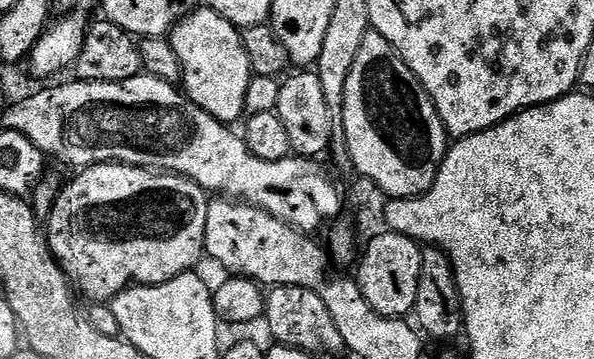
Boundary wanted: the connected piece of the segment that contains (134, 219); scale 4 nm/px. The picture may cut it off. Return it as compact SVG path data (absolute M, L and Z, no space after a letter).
M115 163L90 165L81 168L77 173L80 174L69 185L65 184L61 188L56 203L52 206L51 214L47 218L46 232L48 234L48 245L51 246L57 263L63 267L64 274L67 275L73 286L81 294L84 292L89 297L89 302L104 303L118 296L123 289L134 285L161 285L178 275L197 268L196 260L205 256L204 236L206 235L206 211L208 210L209 198L206 196L205 190L201 189L196 182L188 177L178 177L150 169L139 169L137 165L118 165Z

